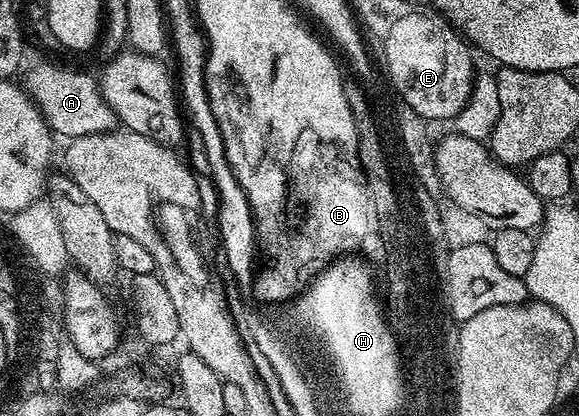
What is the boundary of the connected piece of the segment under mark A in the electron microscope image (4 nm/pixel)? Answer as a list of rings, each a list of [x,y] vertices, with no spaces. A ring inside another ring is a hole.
[[[42,63],[29,71],[28,79],[24,83],[49,130],[59,138],[62,136],[71,141],[79,136],[108,132],[117,126],[116,115],[102,97],[99,82],[94,75]]]

